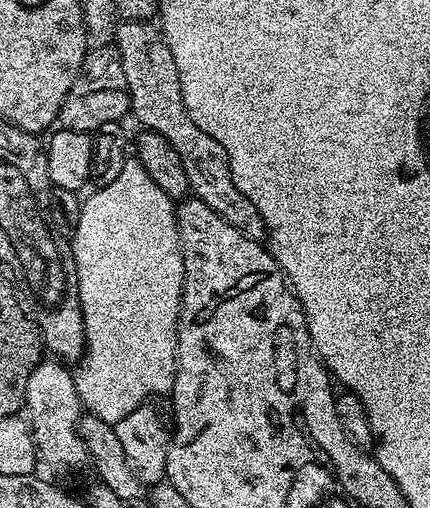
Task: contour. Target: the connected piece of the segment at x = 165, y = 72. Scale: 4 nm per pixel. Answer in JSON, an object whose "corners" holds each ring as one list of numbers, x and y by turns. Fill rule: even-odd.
{"corners":[[123,20,120,25,115,32,113,47,125,70,127,94,131,97,130,115,135,115,146,131,161,134,161,138,177,150,183,173,187,176,187,187,198,199,205,201,218,216,225,218,225,222,241,230,250,240,262,241,265,236,263,221,259,219,253,202,237,190,225,150,213,137,205,134,185,110,177,62,173,62,173,54,163,40,162,31,151,22]]}

